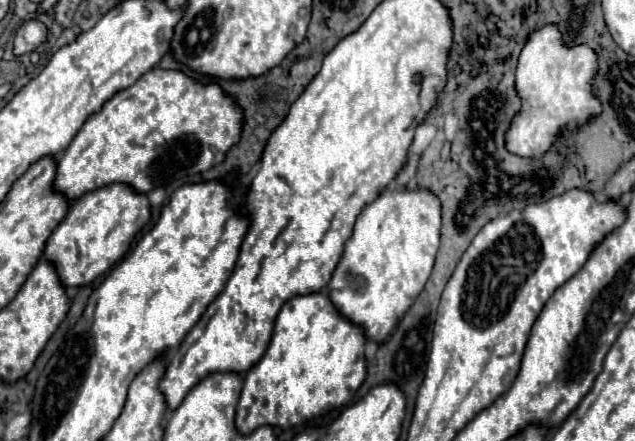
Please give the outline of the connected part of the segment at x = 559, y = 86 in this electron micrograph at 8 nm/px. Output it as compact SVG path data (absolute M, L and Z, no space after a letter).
M545 26L531 34L517 66L517 90L523 98L523 110L511 122L505 138L507 150L519 156L541 156L551 148L563 128L575 128L599 114L599 100L591 94L595 66L595 52L587 46L567 48L555 26Z

